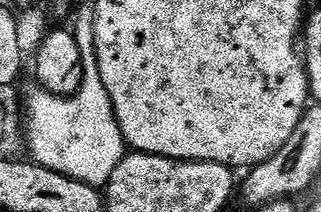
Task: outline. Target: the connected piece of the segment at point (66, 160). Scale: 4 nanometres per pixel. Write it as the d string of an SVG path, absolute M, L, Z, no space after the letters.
M94 25L74 27L73 33L81 48L83 57L83 79L81 88L69 98L62 98L42 88L34 88L27 94L27 146L31 149L30 157L39 165L53 172L61 172L67 178L81 180L96 188L106 187L109 176L113 176L113 168L121 164L125 153L123 133L115 119L115 109L109 100L109 92L105 92L105 84L99 75L95 59Z

